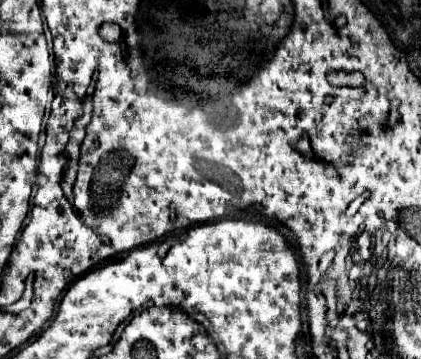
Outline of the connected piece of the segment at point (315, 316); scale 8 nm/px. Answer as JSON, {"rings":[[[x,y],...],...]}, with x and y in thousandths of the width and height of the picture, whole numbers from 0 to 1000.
{"rings":[[[741,830],[732,858],[732,886],[736,886],[736,930],[741,953],[770,953],[770,830]]]}

